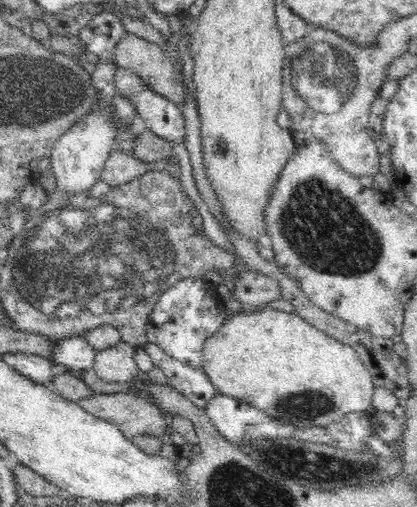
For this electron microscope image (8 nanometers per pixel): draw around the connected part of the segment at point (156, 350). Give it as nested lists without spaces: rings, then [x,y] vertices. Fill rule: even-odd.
[[[148,342],[143,348],[153,359],[153,365],[163,370],[167,384],[182,393],[194,406],[205,409],[206,404],[218,393],[201,368],[194,368],[168,357],[155,342]]]

